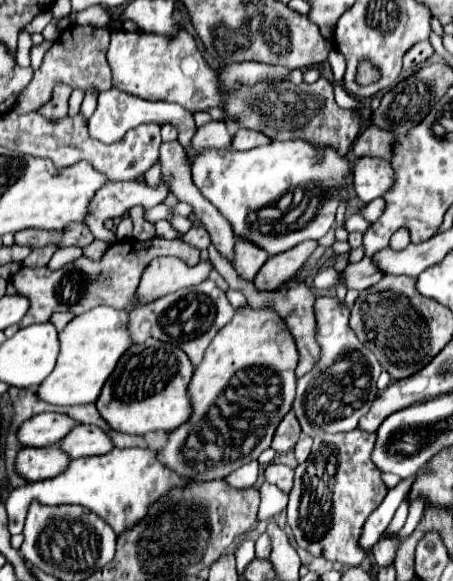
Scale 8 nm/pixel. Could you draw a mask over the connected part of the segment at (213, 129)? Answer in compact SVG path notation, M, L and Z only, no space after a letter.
M214 120L202 128L196 130L196 136L192 140L196 150L202 148L230 148L232 134L228 132L226 124L222 120Z

